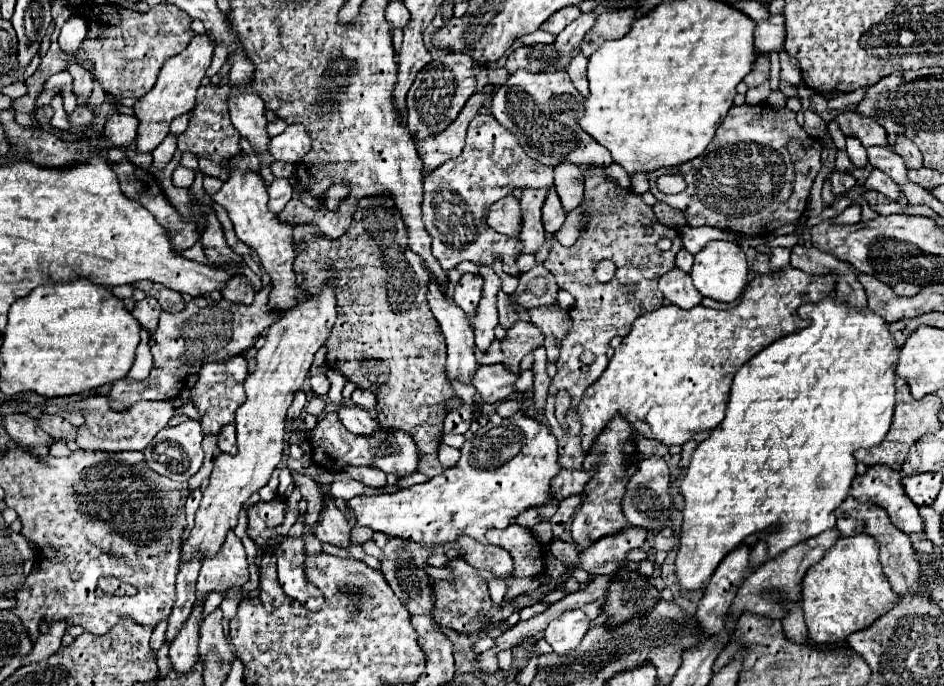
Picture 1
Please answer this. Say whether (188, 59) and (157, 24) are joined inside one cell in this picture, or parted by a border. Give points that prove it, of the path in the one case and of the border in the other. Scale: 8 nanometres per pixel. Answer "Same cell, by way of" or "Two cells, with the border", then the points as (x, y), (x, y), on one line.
Two cells, with the border (138, 99), (152, 90), (164, 63), (170, 57), (181, 53), (195, 35)

